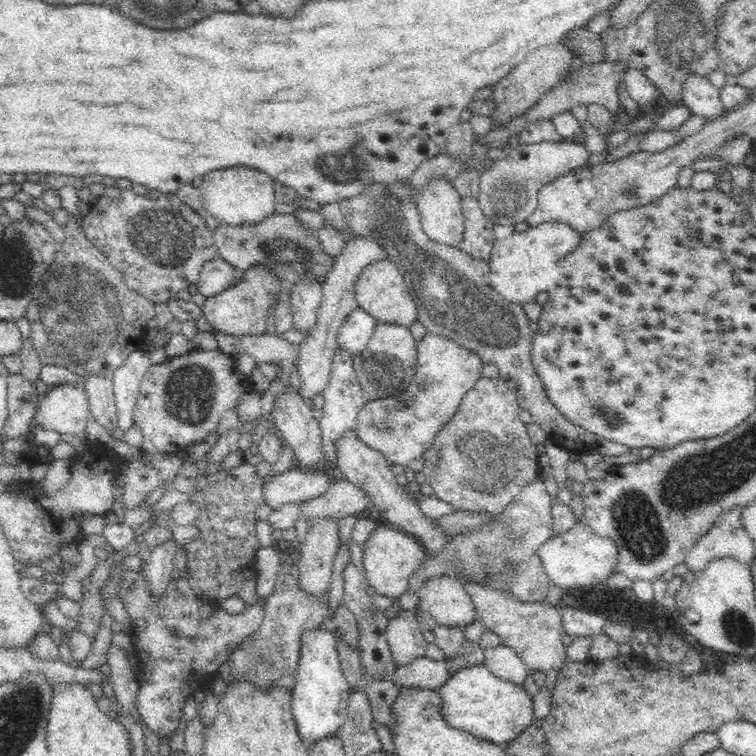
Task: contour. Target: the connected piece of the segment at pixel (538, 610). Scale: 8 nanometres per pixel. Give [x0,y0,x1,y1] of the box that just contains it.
[464,581,566,674]

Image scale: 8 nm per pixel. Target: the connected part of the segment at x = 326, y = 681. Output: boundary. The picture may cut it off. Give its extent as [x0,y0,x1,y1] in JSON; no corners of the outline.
[291,627,352,747]

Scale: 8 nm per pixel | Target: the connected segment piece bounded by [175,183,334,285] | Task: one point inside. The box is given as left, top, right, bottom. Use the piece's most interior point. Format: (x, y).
(290, 249)

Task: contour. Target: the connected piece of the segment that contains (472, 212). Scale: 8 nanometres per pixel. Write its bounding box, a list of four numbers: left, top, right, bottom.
[458,197,496,261]

